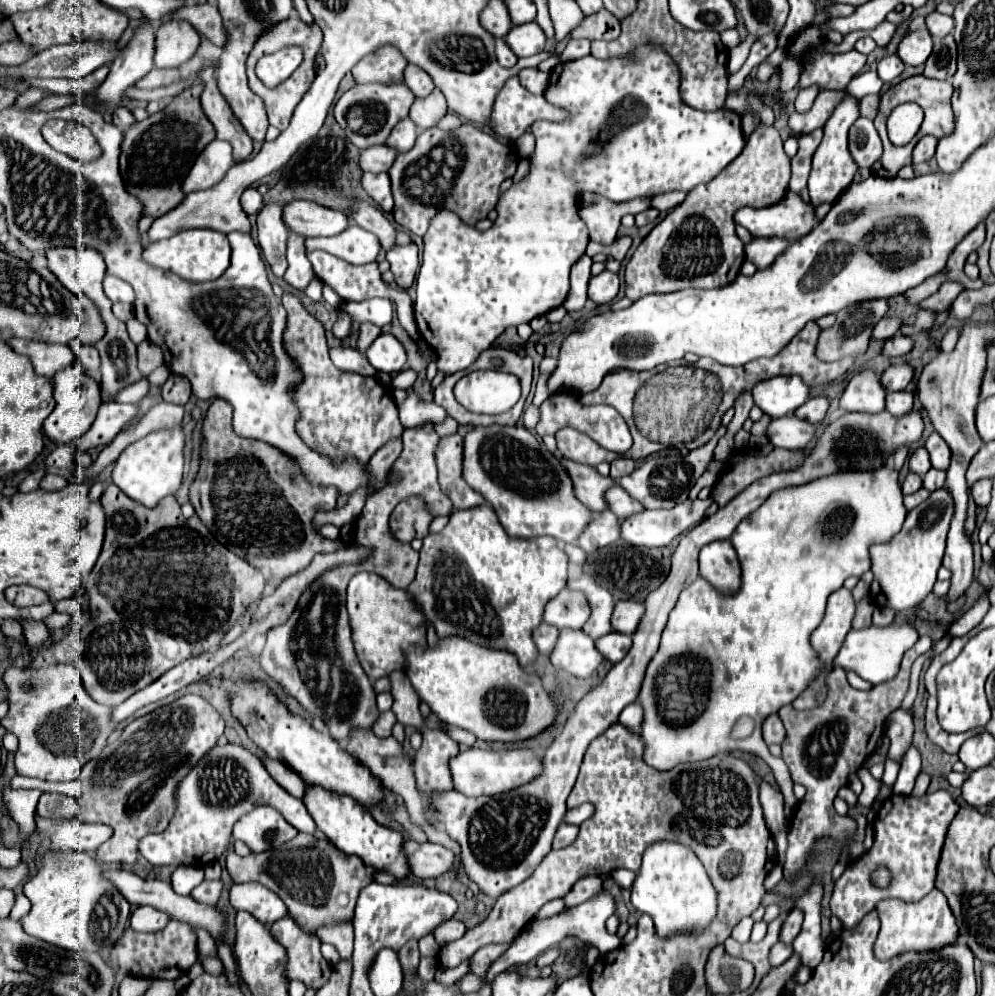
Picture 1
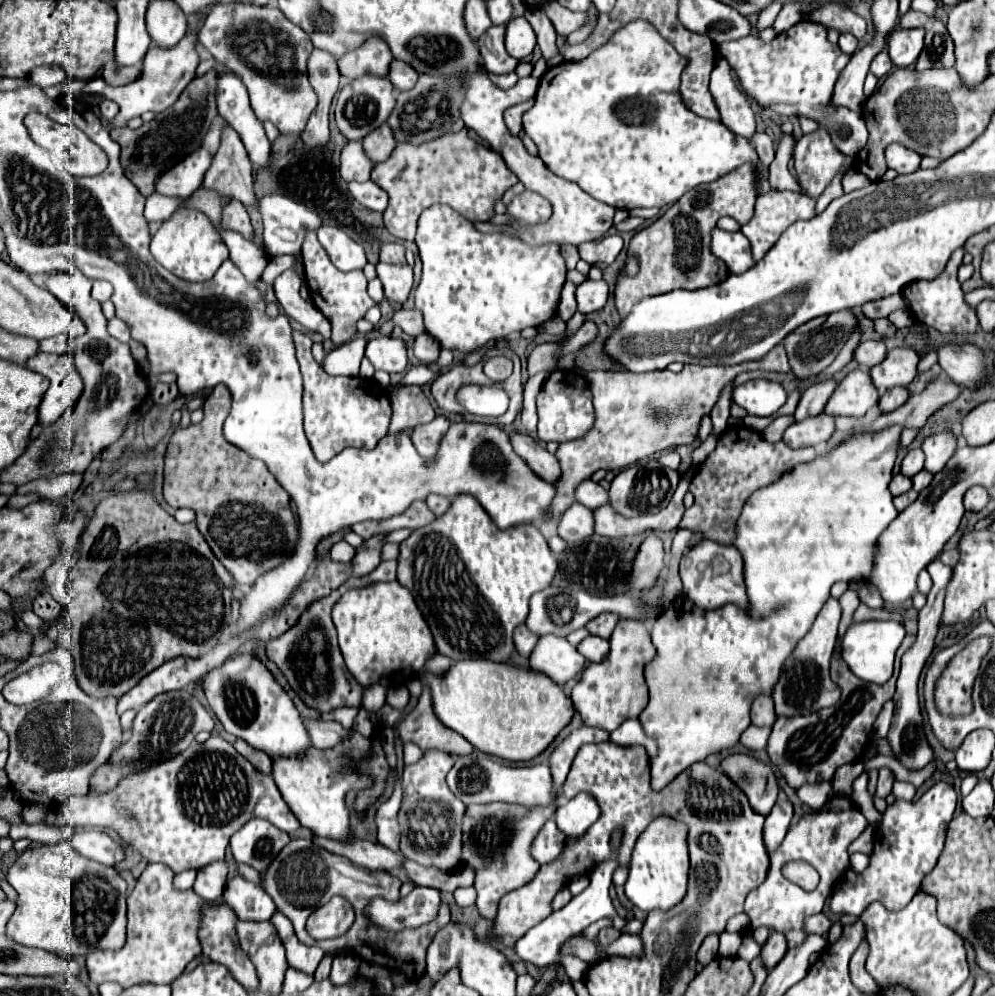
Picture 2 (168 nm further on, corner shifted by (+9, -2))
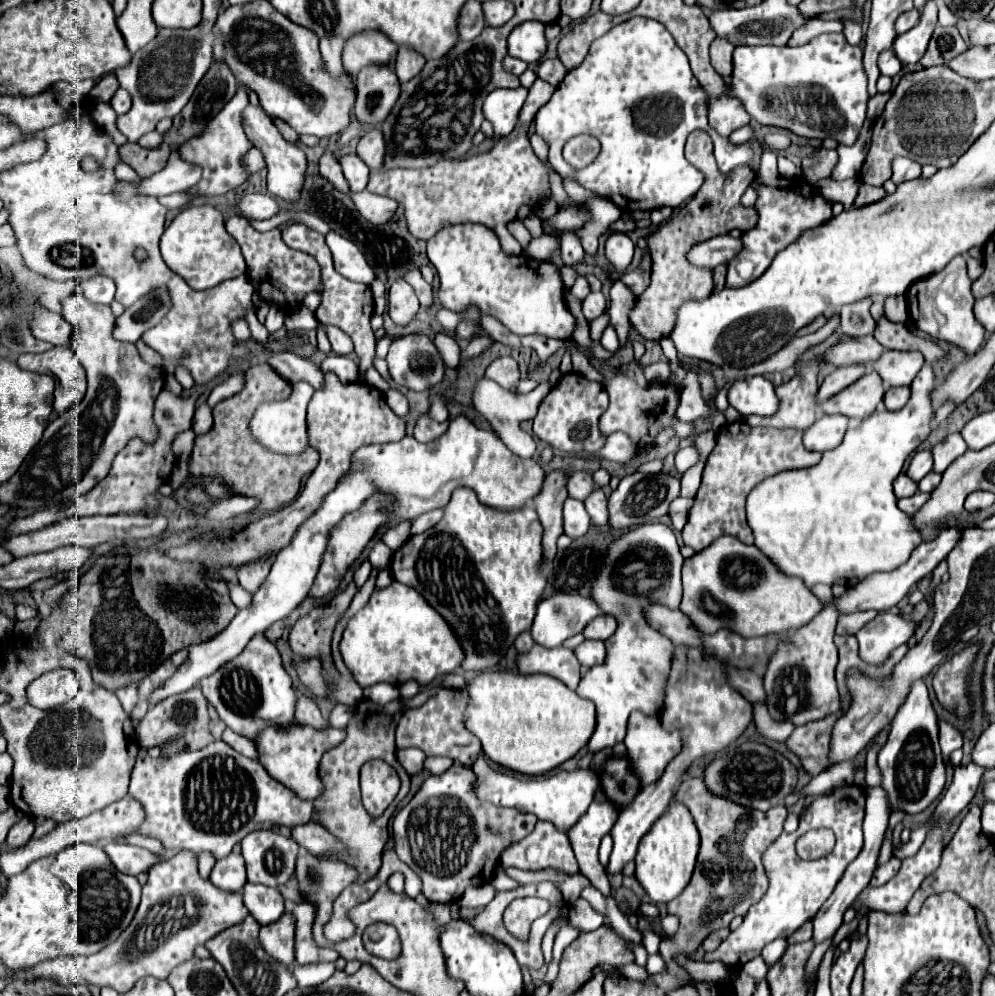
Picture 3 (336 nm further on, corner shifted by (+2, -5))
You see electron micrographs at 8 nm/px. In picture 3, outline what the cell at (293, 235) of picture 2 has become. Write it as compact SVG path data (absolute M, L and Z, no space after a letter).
M248 194L238 204L238 214L246 220L266 220L278 214L278 204L268 194Z

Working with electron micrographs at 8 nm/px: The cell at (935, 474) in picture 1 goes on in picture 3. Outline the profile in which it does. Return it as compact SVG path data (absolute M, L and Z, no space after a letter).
M930 472L928 476L924 476L918 482L918 488L920 488L920 492L932 492L940 484L940 480L942 480L942 476L938 472Z

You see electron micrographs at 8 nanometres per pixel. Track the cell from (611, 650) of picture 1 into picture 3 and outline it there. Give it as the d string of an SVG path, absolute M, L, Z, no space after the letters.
M584 640L578 648L574 648L574 652L576 652L576 658L580 660L580 664L586 668L602 664L604 656L606 656L606 648L604 648L602 640Z

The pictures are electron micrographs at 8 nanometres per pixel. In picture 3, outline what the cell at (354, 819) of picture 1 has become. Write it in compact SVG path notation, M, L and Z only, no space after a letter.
M292 724L288 728L266 728L256 736L254 744L258 750L258 760L270 772L270 776L284 786L292 788L302 800L314 800L322 794L322 782L318 778L318 762L320 756L340 744L344 740L344 730L328 728L326 732L316 732L314 728L304 728L300 724Z

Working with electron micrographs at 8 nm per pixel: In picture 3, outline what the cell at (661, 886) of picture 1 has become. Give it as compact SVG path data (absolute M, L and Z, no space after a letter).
M672 800L668 810L656 820L656 824L652 824L650 832L642 836L636 854L636 878L648 892L652 902L656 904L670 902L686 888L696 864L698 844L700 836L692 820L692 814L684 804Z

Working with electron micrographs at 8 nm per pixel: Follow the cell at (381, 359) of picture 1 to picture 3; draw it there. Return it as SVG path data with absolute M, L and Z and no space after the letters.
M408 334L392 342L386 356L390 378L408 390L424 392L444 378L444 360L426 334Z

